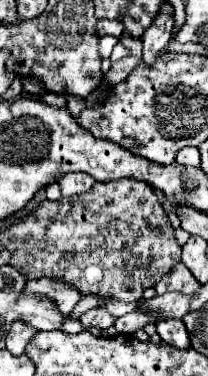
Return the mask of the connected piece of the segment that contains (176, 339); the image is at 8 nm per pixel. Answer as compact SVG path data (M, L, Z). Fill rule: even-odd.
M159 320L155 326L163 342L175 348L189 348L189 336L181 320Z

